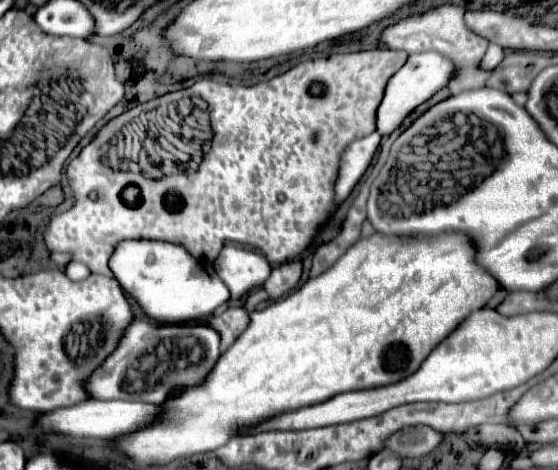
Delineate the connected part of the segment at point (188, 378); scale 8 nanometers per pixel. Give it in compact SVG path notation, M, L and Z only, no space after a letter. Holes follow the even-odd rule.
M133 319L119 339L113 353L85 379L83 387L89 397L97 399L123 399L123 401L145 401L145 403L163 403L171 393L181 391L187 385L197 385L205 379L213 363L217 361L221 349L221 335L207 325L165 325L153 327L143 319ZM189 355L195 355L195 363L189 361Z

